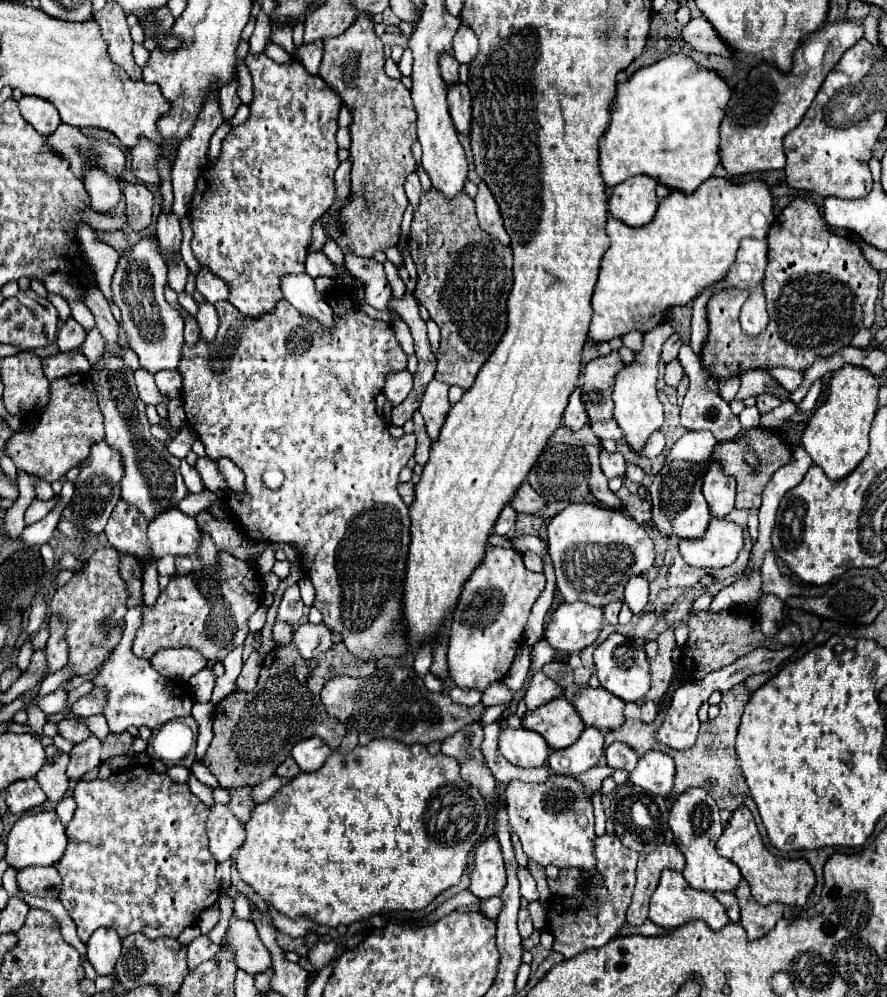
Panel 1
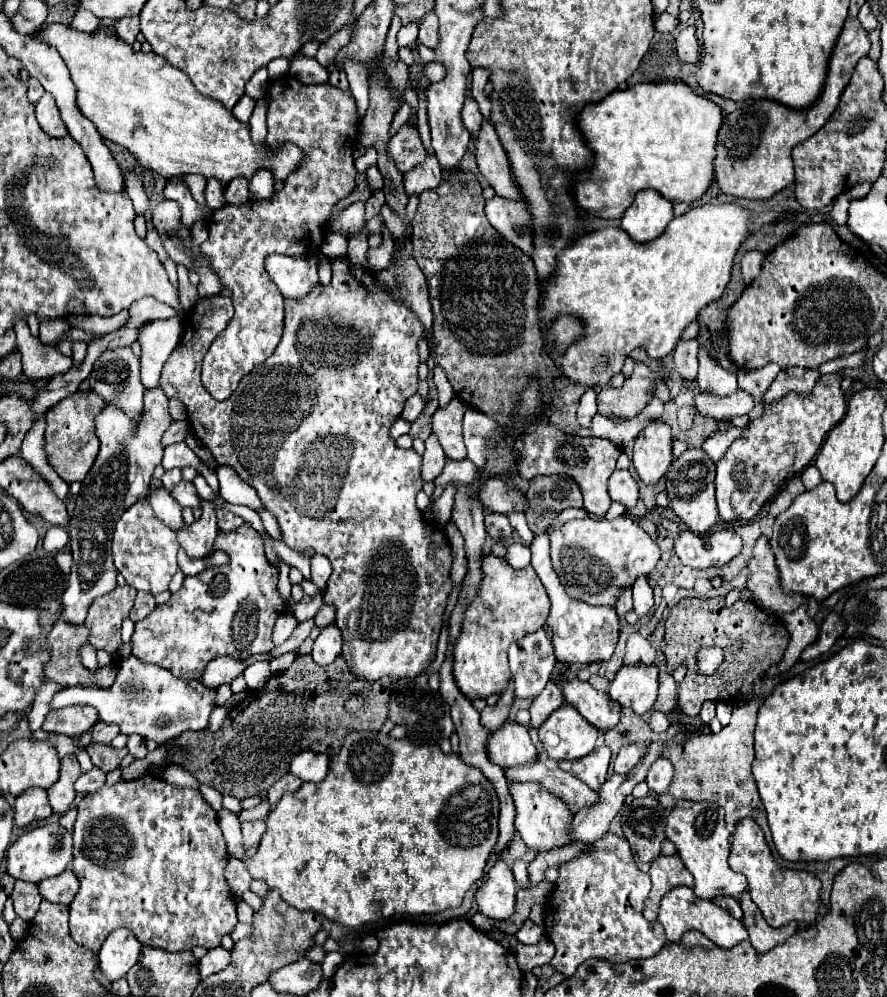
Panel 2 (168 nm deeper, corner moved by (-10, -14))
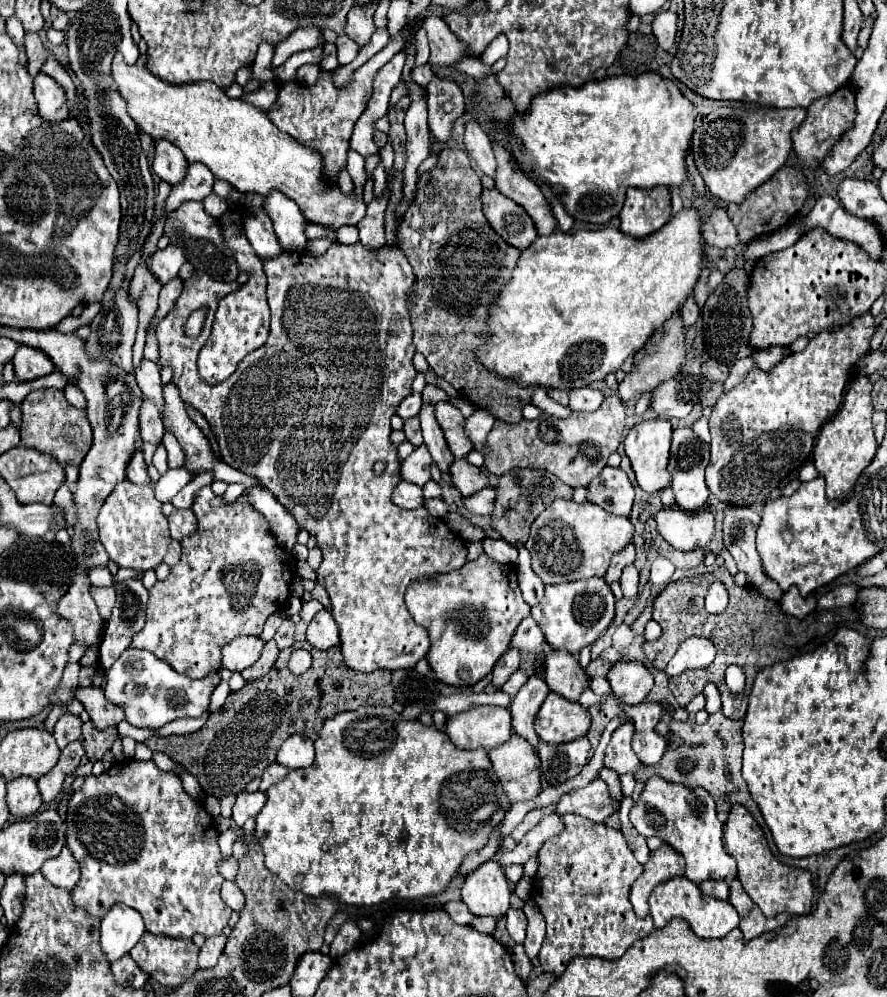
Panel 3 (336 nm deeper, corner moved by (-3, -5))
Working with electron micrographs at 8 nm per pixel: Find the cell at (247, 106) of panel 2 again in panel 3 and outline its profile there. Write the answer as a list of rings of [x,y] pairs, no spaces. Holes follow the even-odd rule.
[[[267,82],[267,84],[263,84],[257,92],[251,92],[251,94],[245,94],[245,96],[241,96],[243,100],[247,100],[249,104],[253,104],[253,106],[257,106],[259,110],[269,110],[271,106],[273,106],[273,102],[275,102],[275,98],[277,98],[277,84],[275,82]]]

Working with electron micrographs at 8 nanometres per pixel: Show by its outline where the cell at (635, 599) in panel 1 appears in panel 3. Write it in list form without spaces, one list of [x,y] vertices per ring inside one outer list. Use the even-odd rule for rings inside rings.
[[[631,564],[627,568],[623,568],[621,574],[621,590],[625,598],[637,598],[637,588],[639,588],[639,570]]]

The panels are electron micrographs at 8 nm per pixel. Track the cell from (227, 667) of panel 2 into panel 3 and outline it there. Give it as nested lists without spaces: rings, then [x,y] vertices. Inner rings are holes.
[[[239,636],[223,648],[223,668],[231,672],[241,672],[255,664],[261,656],[265,642],[257,636]]]

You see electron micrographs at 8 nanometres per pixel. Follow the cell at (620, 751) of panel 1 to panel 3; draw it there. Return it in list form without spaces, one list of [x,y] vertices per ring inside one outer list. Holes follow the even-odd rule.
[[[625,722],[621,724],[613,736],[609,746],[605,748],[605,756],[603,756],[603,764],[605,768],[615,770],[617,774],[625,774],[625,772],[635,772],[639,768],[639,758],[635,756],[633,748],[631,748],[631,736],[633,736],[633,724]]]

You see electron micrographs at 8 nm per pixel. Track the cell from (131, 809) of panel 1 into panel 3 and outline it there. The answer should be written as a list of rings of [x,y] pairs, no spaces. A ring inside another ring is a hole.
[[[139,760],[117,762],[109,770],[103,770],[99,776],[89,776],[87,782],[83,784],[83,788],[77,790],[77,792],[73,792],[73,796],[69,800],[69,806],[67,806],[65,826],[67,826],[67,846],[73,852],[73,856],[77,858],[77,862],[81,864],[81,880],[73,888],[73,902],[77,906],[83,906],[91,916],[103,918],[113,904],[127,904],[127,906],[135,908],[143,916],[145,928],[149,932],[171,936],[171,938],[191,938],[197,932],[201,932],[205,936],[215,936],[215,934],[221,934],[221,930],[227,926],[227,920],[229,920],[229,916],[231,916],[233,910],[219,896],[223,876],[217,870],[219,860],[221,860],[221,852],[219,852],[219,844],[217,844],[217,828],[215,828],[213,818],[205,812],[205,808],[199,802],[195,802],[183,790],[183,784],[181,784],[181,778],[179,776],[175,776],[171,772],[159,770],[155,766],[155,762],[139,762]]]

